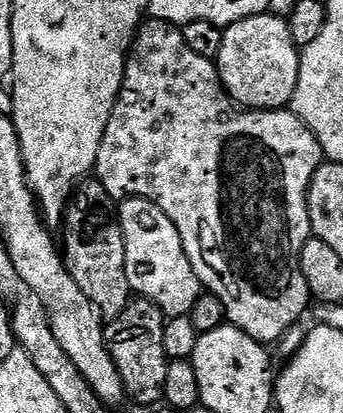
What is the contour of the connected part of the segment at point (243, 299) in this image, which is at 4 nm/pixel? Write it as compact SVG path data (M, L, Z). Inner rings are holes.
M147 19L135 30L135 39L131 42L131 51L127 55L123 86L113 107L113 115L109 115L109 127L105 127L105 139L101 139L101 151L97 151L97 163L93 173L112 199L144 197L146 201L152 201L154 205L161 207L161 211L169 215L173 227L177 227L177 235L181 235L185 255L193 271L199 276L204 290L221 299L226 320L257 342L275 343L300 324L299 320L302 319L307 304L312 304L313 301L305 283L305 275L301 271L299 256L301 247L305 247L305 243L312 236L311 223L307 219L307 192L311 189L313 175L324 161L318 140L297 115L286 108L244 111L237 107L219 77L218 64L212 58L197 55L197 51L193 51L193 47L185 43L185 35L180 26L171 25L168 21Z

